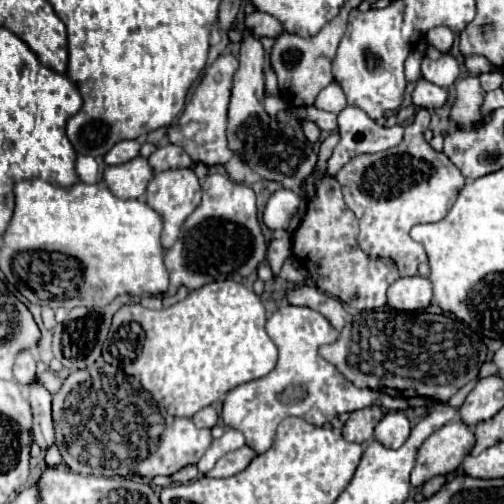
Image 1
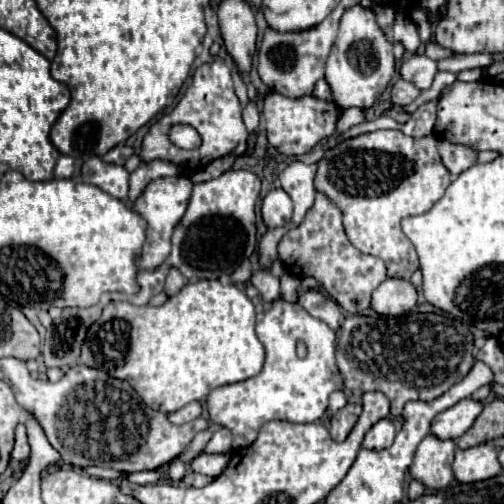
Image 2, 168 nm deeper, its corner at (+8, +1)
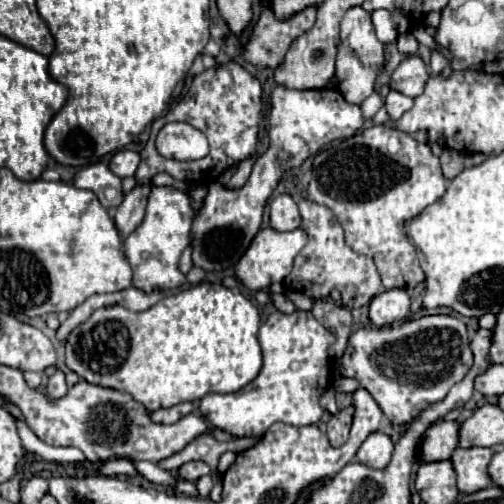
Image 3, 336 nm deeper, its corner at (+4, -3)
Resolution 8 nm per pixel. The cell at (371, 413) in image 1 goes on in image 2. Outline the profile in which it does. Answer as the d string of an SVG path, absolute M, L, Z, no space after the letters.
M346 404L342 410L338 410L330 420L330 436L336 442L342 442L354 428L360 412L362 412L360 404Z

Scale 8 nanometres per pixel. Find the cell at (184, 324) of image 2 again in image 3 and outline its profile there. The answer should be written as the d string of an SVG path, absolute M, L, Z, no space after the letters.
M200 282L176 294L164 296L148 312L132 312L124 306L98 308L64 344L66 366L92 384L104 384L126 390L150 412L172 408L180 402L194 402L212 392L238 392L252 382L262 368L262 350L258 344L260 314L258 308L240 292L222 284Z

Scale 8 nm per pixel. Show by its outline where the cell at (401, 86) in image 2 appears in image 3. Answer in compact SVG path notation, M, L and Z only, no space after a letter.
M390 90L390 94L386 96L386 110L388 110L388 114L390 114L390 118L392 118L392 122L394 120L398 120L406 110L410 110L412 106L414 106L414 100L410 98L410 96L404 96L402 92L396 92L396 90Z

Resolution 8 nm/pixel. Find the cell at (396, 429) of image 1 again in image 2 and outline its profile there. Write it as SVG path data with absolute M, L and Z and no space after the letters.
M384 418L384 420L376 422L366 432L364 442L362 442L362 448L368 448L368 450L384 450L384 448L390 448L392 442L394 442L394 436L396 436L396 430L394 430L392 420Z

